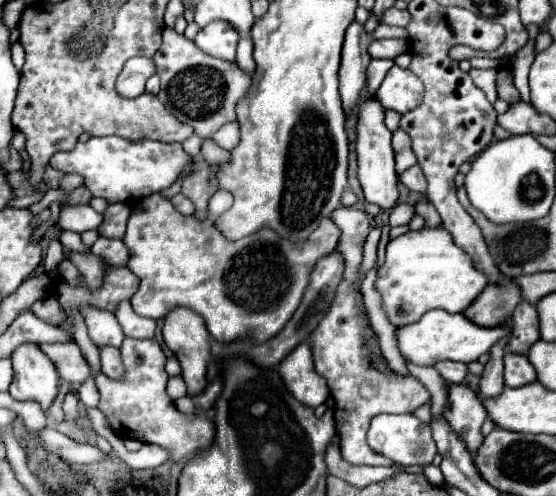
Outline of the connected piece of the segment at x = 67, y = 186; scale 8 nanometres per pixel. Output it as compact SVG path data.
M64 174L62 180L60 180L58 190L62 190L64 194L70 194L74 188L78 188L82 184L84 184L84 178L80 178L78 174Z

